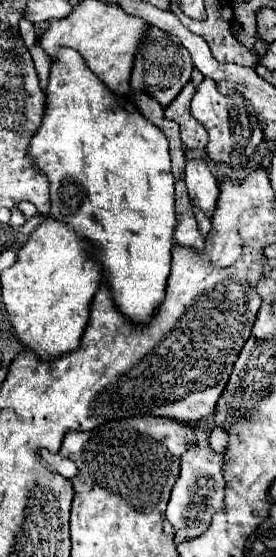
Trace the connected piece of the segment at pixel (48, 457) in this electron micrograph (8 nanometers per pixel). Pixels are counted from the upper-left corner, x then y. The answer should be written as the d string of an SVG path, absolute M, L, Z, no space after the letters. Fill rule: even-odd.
M40 451L40 457L42 457L42 461L44 461L52 471L60 473L60 475L62 475L62 477L66 477L66 479L72 479L72 477L78 473L78 469L76 469L74 461L70 461L70 459L66 459L66 457L62 457L60 453Z

